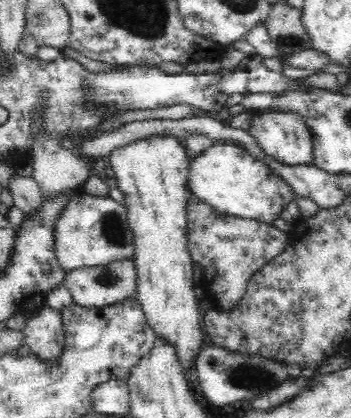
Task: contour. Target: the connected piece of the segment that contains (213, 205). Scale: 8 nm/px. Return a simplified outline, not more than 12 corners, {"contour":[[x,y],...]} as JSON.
{"contour":[[214,142],[188,164],[190,196],[272,225],[295,200],[244,148]]}

